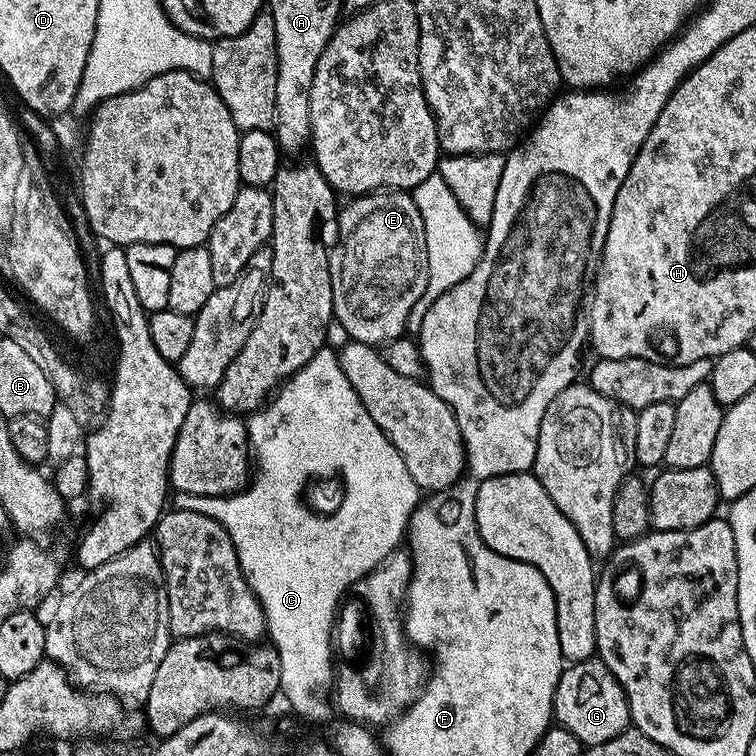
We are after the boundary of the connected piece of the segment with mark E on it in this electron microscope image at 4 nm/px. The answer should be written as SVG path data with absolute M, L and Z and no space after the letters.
M408 190L370 192L347 203L338 212L336 245L328 249L334 319L342 322L355 343L383 346L405 335L410 312L426 290L428 259L422 214L415 195Z

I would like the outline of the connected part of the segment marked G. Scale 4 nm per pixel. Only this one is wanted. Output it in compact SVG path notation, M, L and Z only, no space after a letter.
M599 658L577 664L569 663L565 667L554 694L552 714L559 727L570 730L570 734L574 734L574 738L578 738L585 746L618 738L618 734L629 731L632 722L630 706L618 678L610 674L608 667Z

